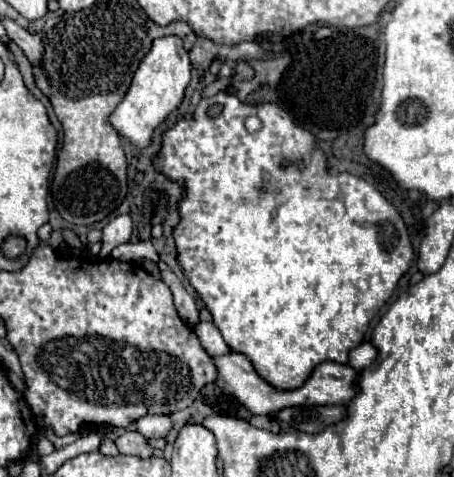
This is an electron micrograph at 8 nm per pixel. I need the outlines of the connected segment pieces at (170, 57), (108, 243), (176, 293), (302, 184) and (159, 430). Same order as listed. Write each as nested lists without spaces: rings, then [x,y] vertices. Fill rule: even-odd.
[[[177,35],[157,37],[151,45],[151,51],[139,63],[127,95],[111,113],[111,125],[121,137],[129,139],[135,147],[149,145],[153,129],[183,101],[185,87],[189,85],[189,73],[191,61],[181,39]]]
[[[119,215],[115,219],[111,219],[105,227],[103,227],[103,239],[101,239],[101,251],[99,251],[99,259],[107,259],[111,255],[111,251],[121,245],[127,243],[131,237],[131,217],[129,215]]]
[[[163,261],[159,263],[159,269],[161,269],[163,281],[169,285],[169,289],[173,293],[173,297],[175,297],[175,307],[177,307],[177,313],[183,319],[183,323],[189,325],[189,327],[197,325],[199,323],[199,311],[197,311],[195,299],[185,291],[181,281],[175,277],[175,273]]]
[[[219,91],[213,97],[201,99],[195,113],[177,121],[171,129],[167,129],[161,137],[161,151],[153,155],[153,169],[165,175],[169,181],[177,183],[183,189],[183,197],[177,203],[177,211],[181,215],[179,225],[173,229],[173,239],[177,245],[177,261],[193,289],[203,299],[205,307],[209,309],[215,327],[221,331],[223,339],[231,347],[231,351],[245,355],[257,373],[277,389],[297,389],[309,377],[315,365],[323,361],[347,363],[347,355],[351,349],[359,347],[365,341],[365,333],[369,331],[371,319],[379,313],[379,309],[391,299],[399,279],[409,271],[413,263],[413,247],[407,233],[407,227],[395,207],[365,179],[351,175],[347,171],[331,173],[325,151],[317,145],[317,137],[299,127],[293,117],[275,103],[261,103],[261,105],[247,105],[227,91]],[[249,115],[257,115],[263,127],[257,133],[249,133],[243,127],[243,119]]]
[[[147,415],[135,423],[135,429],[145,439],[165,439],[173,429],[173,421],[169,415]]]

